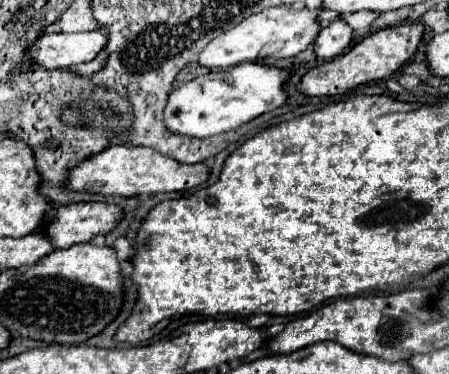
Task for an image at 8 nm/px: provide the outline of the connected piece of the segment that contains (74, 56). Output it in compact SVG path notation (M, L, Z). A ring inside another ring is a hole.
M107 30L77 34L43 34L27 52L25 64L41 64L47 70L69 68L93 60L107 46Z

